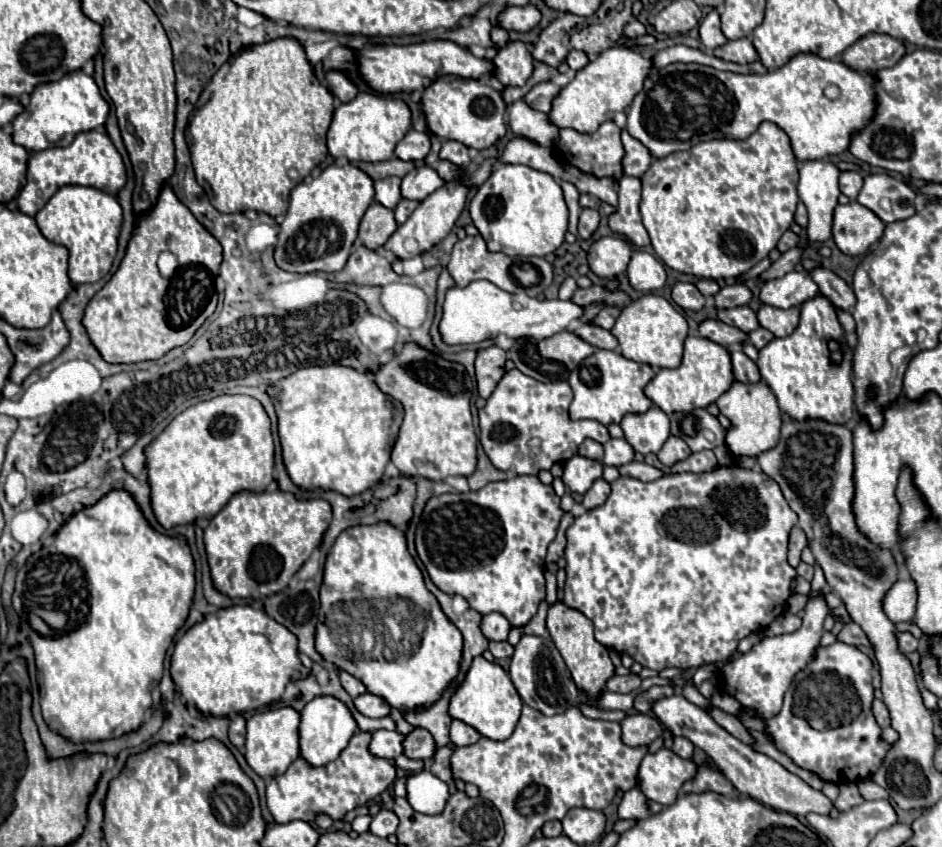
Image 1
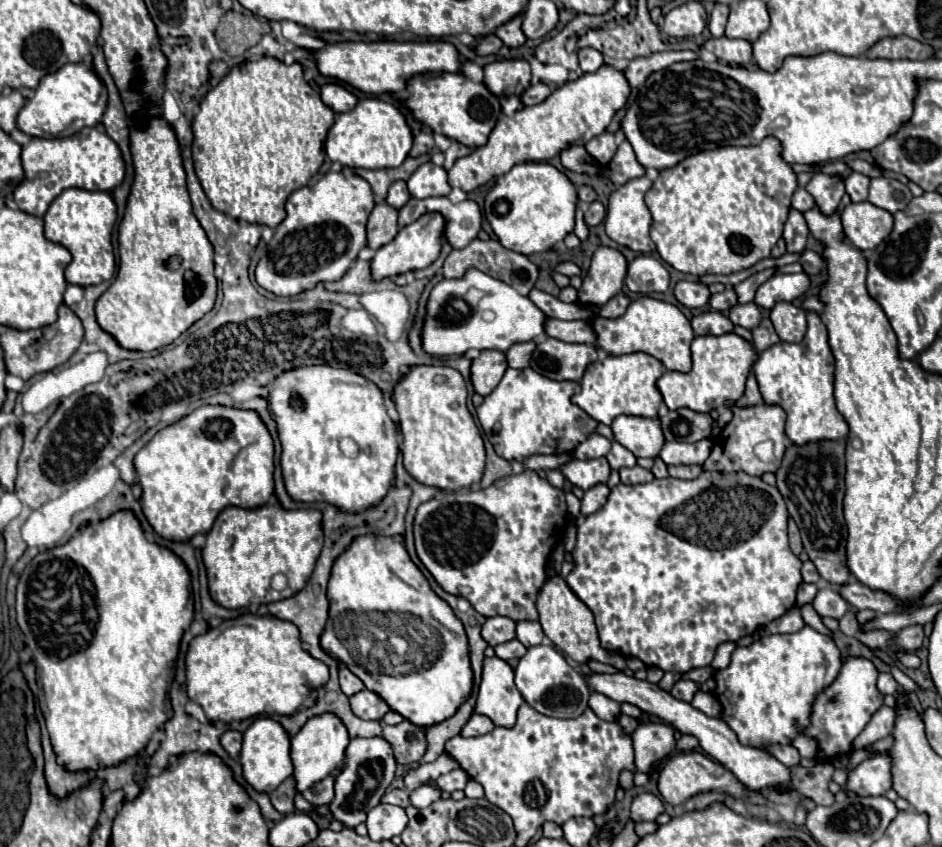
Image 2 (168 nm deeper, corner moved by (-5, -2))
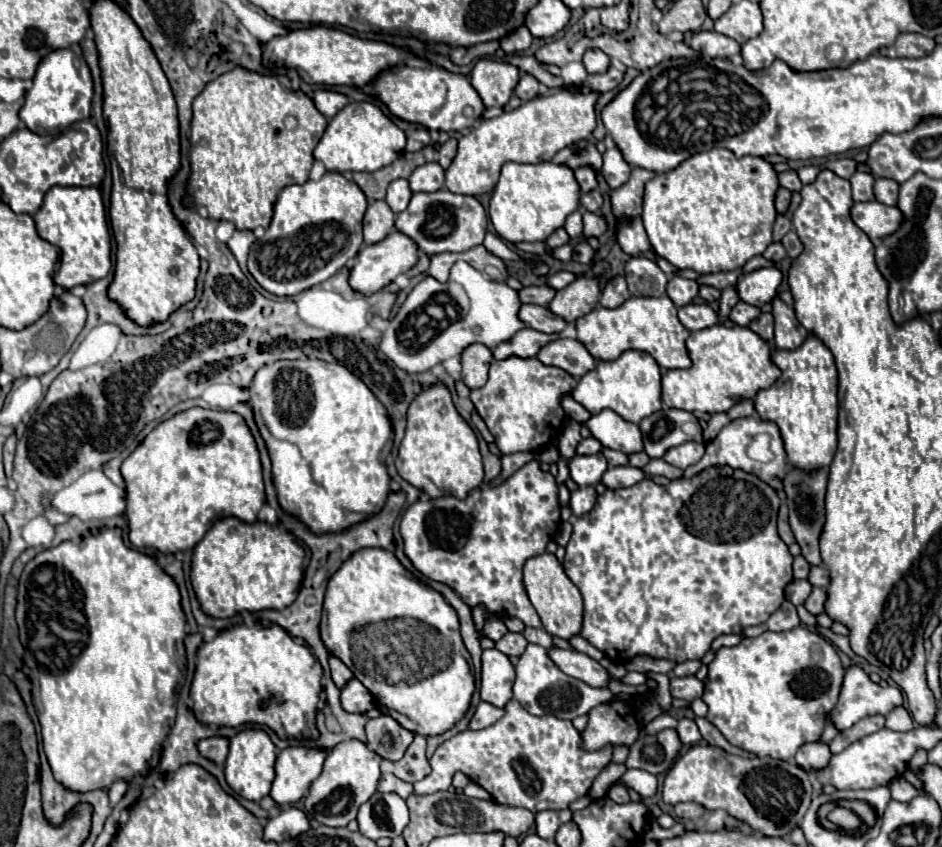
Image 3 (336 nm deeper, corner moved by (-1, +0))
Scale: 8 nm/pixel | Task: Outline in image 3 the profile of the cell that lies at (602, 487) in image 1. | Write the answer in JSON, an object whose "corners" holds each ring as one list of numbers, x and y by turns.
{"corners":[[584,486,584,488,578,488,570,494,570,508,574,512,574,516,582,516,586,512,590,512,596,504,596,490,594,486]]}

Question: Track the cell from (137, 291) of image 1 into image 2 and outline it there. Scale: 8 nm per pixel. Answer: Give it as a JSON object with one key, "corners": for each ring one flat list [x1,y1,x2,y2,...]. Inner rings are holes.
{"corners":[[140,110,128,126,134,182,118,226,118,274,98,298,96,318,120,346,150,352,174,342,190,324,212,310,216,300,214,248,192,214,180,144,172,124,164,116,144,116],[172,256,180,258,180,266,174,270,166,266]]}

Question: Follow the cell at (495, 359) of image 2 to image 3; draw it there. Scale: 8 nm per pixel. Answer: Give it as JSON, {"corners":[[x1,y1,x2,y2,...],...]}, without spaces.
{"corners":[[472,344,462,352,462,380,464,384,474,390,474,388,482,388,488,380,488,368,490,362,494,360,490,348,486,348,484,344]]}

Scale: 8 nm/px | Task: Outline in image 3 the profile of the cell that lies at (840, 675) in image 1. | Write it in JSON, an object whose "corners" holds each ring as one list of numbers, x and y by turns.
{"corners":[[850,666,844,674,840,698,828,714,828,720,836,726,836,730,846,730,852,728,864,716,886,716,892,708,900,706,902,702,904,700,900,688,882,688,876,682,872,682,860,666]]}

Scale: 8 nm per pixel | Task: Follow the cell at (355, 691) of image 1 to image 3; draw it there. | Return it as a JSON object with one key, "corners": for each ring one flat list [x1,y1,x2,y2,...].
{"corners":[[330,656,330,670,332,670,332,680,338,688,344,688,352,680,352,672,344,666,344,662,340,662,334,656]]}

